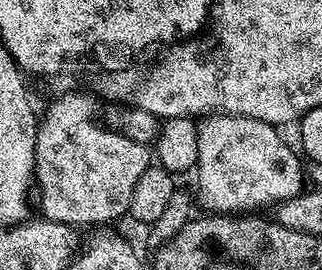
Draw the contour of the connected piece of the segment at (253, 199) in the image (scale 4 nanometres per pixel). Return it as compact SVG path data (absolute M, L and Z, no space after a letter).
M207 113L198 120L197 126L194 170L199 171L197 203L207 210L204 212L259 213L262 207L271 209L304 193L305 167L303 171L300 156L294 146L291 148L275 132L278 130L272 124L253 117Z

